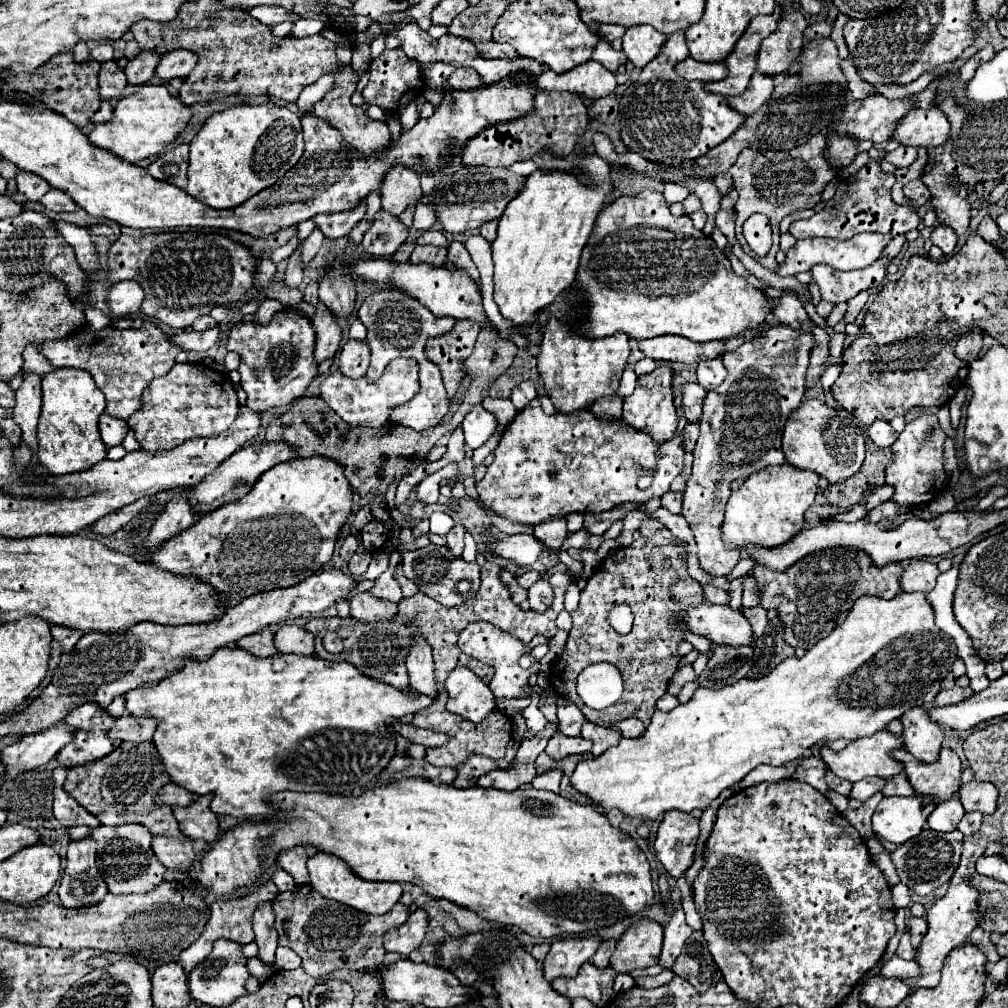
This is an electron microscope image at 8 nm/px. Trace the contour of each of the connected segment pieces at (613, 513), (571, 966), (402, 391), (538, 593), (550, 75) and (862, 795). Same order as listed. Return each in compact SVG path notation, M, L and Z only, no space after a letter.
M631 502L631 504L619 504L619 508L613 508L613 510L607 510L603 514L585 514L585 522L583 526L591 532L591 534L605 534L607 528L619 520L619 518L625 518L627 512L631 512L637 504Z
M567 938L555 940L543 960L543 976L547 982L555 978L573 978L581 964L589 962L597 952L599 938Z
M397 358L387 364L385 372L377 382L363 378L347 378L343 372L331 372L321 384L321 398L333 408L345 422L353 426L373 426L389 422L391 412L397 408L397 402L409 402L419 392L419 364L413 358Z
M539 578L537 582L531 584L529 588L529 604L531 604L531 610L535 612L545 612L553 602L553 590L549 586L547 580Z
M589 60L563 74L555 74L553 70L547 70L539 76L533 76L533 86L537 90L567 90L597 100L601 96L611 94L617 88L617 82L615 82L615 74L609 72L603 64Z
M865 778L865 780L859 780L859 782L853 784L853 790L851 790L849 798L865 802L869 796L873 796L875 792L879 792L883 786L885 786L883 778Z

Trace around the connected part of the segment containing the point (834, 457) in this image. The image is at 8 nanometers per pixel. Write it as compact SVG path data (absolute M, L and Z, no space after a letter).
M805 398L787 418L783 430L783 454L789 464L801 470L813 470L835 484L853 476L861 468L865 440L855 418L847 410L831 408L817 398Z

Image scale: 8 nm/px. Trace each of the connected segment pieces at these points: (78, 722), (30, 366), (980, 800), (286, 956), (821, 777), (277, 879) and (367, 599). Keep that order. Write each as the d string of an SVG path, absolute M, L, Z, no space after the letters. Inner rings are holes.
M85 702L69 716L65 722L75 728L73 740L55 756L57 762L65 768L99 760L113 752L121 742L109 738L109 730L115 724L113 718L105 708L95 702Z
M29 344L25 348L25 352L23 352L23 358L25 358L25 362L23 362L23 372L25 374L35 372L35 374L43 376L43 374L47 374L47 372L53 370L53 366L49 364L49 360L43 354L37 352L37 344Z
M971 780L961 786L959 790L961 804L965 812L981 812L981 814L993 814L997 804L997 788L991 782L977 782Z
M279 946L275 952L274 967L277 970L293 970L301 967L301 958L291 948Z
M811 756L811 758L805 758L805 760L799 762L799 766L797 766L793 778L811 784L811 786L813 786L815 790L819 790L821 794L827 794L829 788L827 788L827 784L825 784L825 770L827 770L827 768L823 766L823 762Z
M277 868L277 870L271 874L271 882L279 888L279 892L283 892L283 890L293 890L293 888L295 888L295 880L293 880L283 868Z
M368 591L357 593L349 600L351 616L361 622L387 620L397 612L397 604L372 596Z

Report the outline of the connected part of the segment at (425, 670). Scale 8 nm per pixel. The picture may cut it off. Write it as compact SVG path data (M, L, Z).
M421 636L415 638L413 648L411 648L405 664L407 664L407 670L409 670L411 688L419 690L427 696L437 696L439 682L437 682L437 676L435 676L435 662L433 662L433 656L431 656L429 644L425 644L425 640L421 640Z

